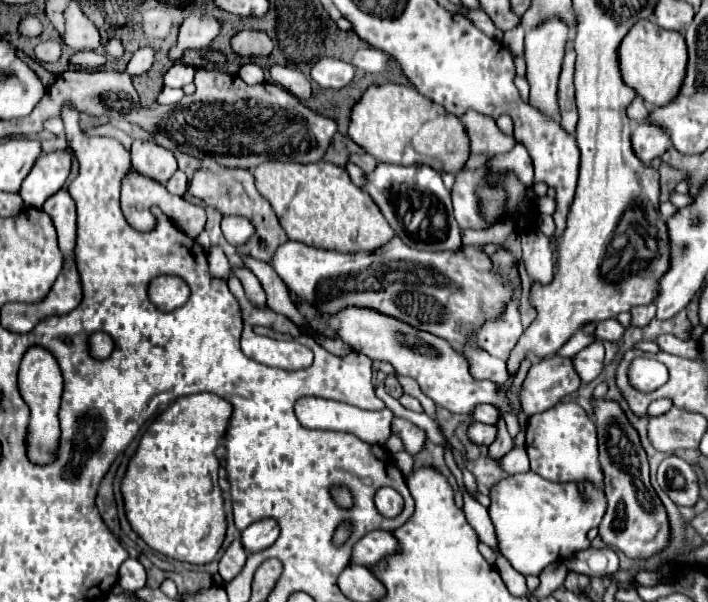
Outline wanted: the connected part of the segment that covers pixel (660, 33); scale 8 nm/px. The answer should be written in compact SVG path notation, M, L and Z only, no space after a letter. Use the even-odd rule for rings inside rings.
M652 20L638 22L638 26L630 30L620 46L620 68L624 82L630 84L630 88L634 88L640 98L654 106L666 106L678 96L686 76L686 64L688 50L684 36L680 32L664 30Z

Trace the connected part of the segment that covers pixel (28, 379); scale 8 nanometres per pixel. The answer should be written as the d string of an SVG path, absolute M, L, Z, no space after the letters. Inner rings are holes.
M30 346L20 362L18 372L18 388L22 398L32 410L32 418L26 432L26 454L30 462L34 464L50 464L58 458L58 446L60 446L60 422L58 422L58 408L60 408L60 396L62 396L64 378L60 372L60 366L50 350L42 346Z

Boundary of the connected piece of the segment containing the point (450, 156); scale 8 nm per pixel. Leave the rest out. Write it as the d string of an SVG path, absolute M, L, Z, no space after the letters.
M402 84L370 86L352 108L348 134L378 162L388 164L426 164L436 172L456 174L470 158L470 138L460 118Z

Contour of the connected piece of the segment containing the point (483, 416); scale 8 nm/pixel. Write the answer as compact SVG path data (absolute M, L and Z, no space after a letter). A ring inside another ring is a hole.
M486 404L486 406L478 406L478 410L474 410L472 418L478 422L484 422L484 424L496 424L500 418L500 412L496 410L496 406Z

